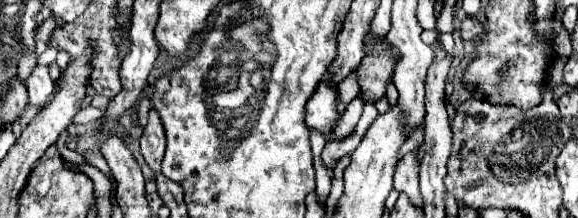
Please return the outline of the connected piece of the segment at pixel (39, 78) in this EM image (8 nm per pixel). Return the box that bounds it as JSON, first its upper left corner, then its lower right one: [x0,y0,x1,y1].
[27,64,55,108]

